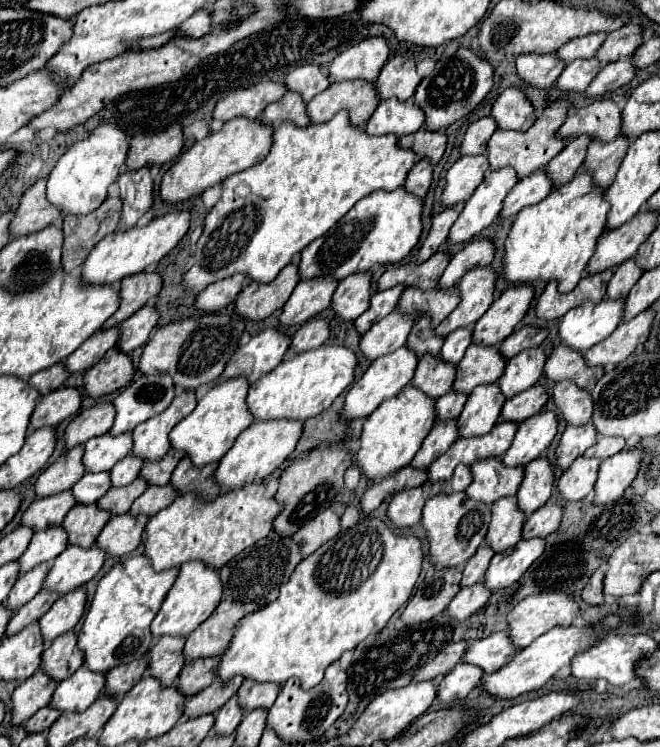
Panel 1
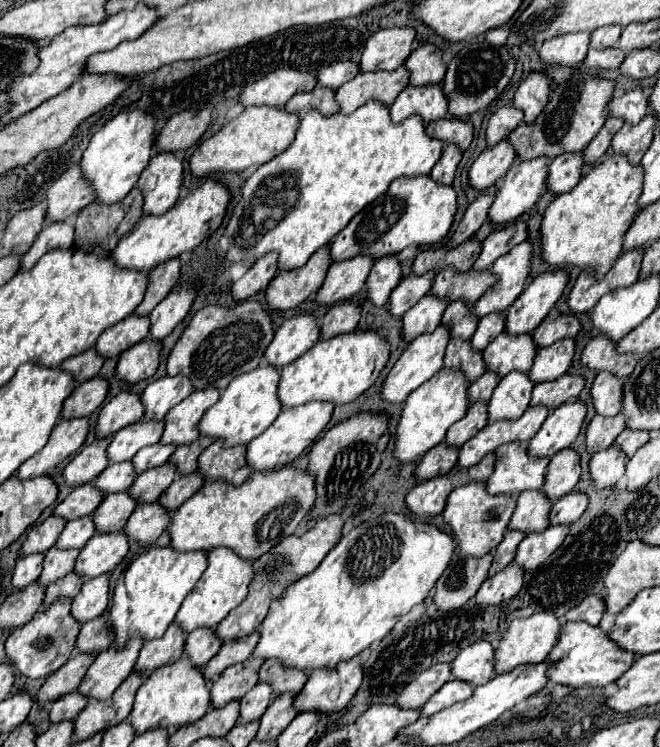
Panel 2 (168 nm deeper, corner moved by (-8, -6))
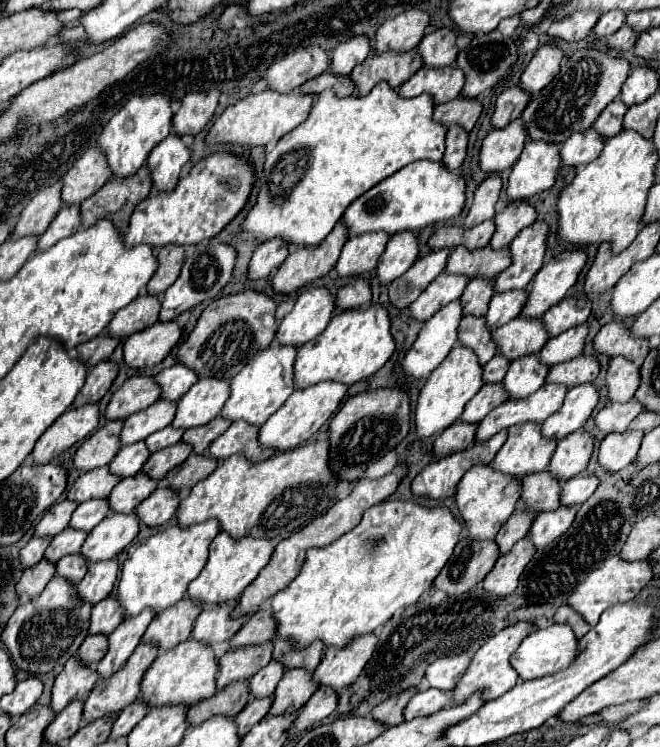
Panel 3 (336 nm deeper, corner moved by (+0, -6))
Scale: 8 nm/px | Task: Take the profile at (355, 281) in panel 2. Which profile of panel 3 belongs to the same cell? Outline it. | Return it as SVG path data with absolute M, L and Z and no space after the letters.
M378 233L360 235L358 239L348 239L334 267L336 275L338 277L358 277L362 273L372 271L386 243L388 243L386 235L378 235Z

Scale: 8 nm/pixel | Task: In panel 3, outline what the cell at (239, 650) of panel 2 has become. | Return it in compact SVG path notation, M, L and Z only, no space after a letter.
M266 603L230 639L230 647L228 649L240 649L240 647L248 647L248 645L260 645L260 643L270 641L270 635L274 635L274 621L272 621L272 611L270 611L270 607Z

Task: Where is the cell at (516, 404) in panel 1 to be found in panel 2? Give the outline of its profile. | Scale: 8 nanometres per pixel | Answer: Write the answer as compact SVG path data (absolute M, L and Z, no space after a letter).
M564 373L562 377L546 383L538 383L532 393L530 405L544 405L548 409L556 409L566 401L576 401L580 391L584 389L586 379L582 375Z

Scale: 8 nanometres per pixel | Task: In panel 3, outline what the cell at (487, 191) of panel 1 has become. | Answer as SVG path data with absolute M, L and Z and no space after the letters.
M528 141L510 171L506 195L510 201L526 201L528 197L542 193L554 185L558 169L558 145Z

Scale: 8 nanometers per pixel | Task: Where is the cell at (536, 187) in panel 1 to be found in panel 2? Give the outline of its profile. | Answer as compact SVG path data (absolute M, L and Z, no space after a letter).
M566 153L558 155L550 163L550 173L548 173L548 191L560 195L570 191L582 177L582 153Z

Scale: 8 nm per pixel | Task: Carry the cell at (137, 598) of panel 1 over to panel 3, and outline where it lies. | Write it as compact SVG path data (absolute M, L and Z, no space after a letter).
M206 521L186 529L174 525L136 543L132 555L122 565L118 581L118 601L124 617L136 617L144 609L152 609L154 615L160 615L164 609L184 599L188 583L202 571L208 559L208 547L218 533L218 521Z

